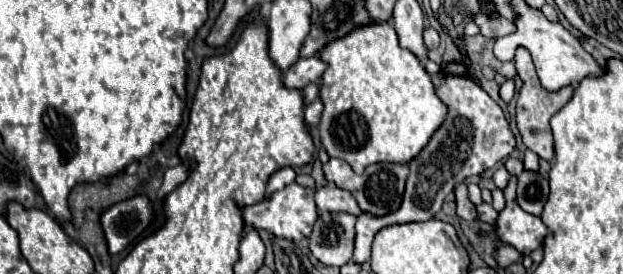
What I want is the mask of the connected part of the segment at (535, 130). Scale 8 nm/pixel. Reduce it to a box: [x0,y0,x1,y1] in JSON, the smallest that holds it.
[514,46,574,162]

